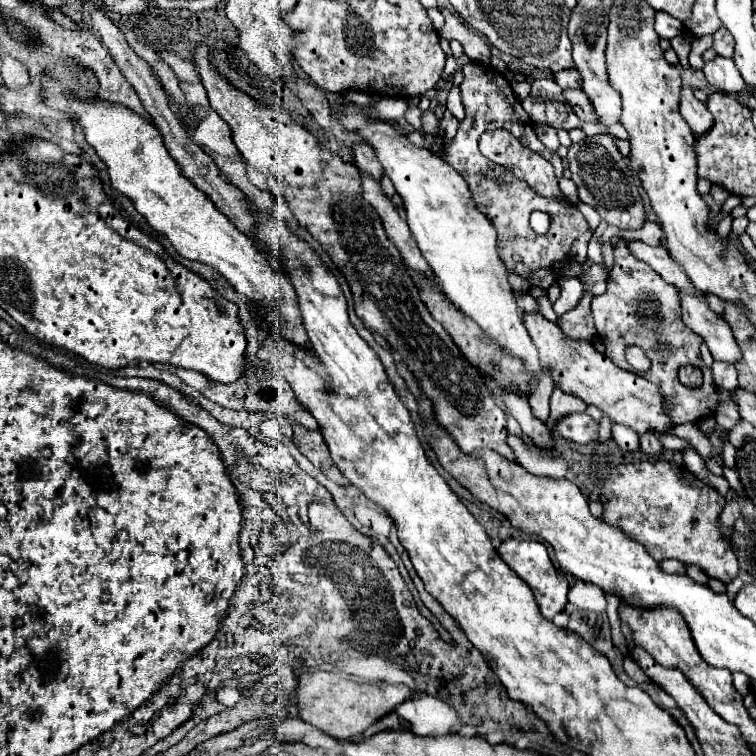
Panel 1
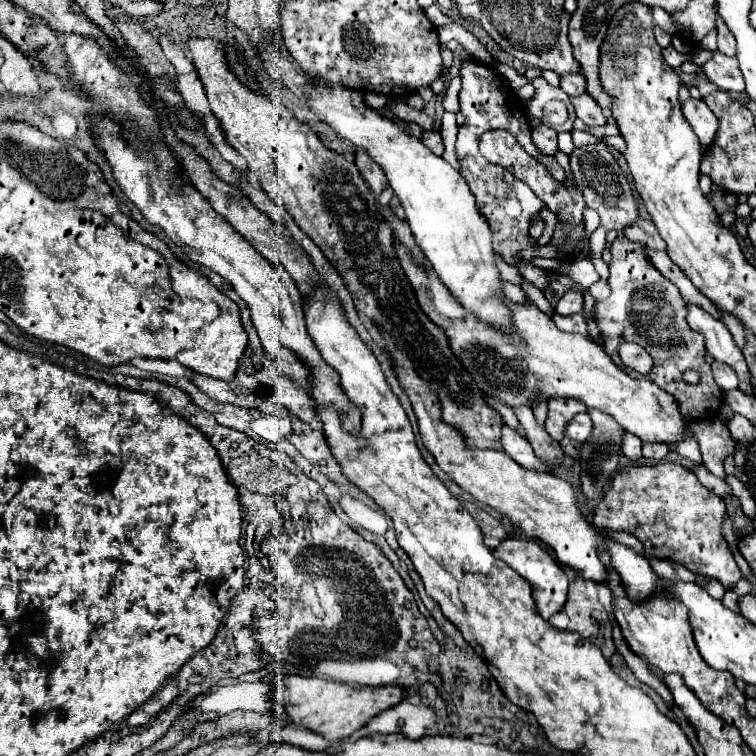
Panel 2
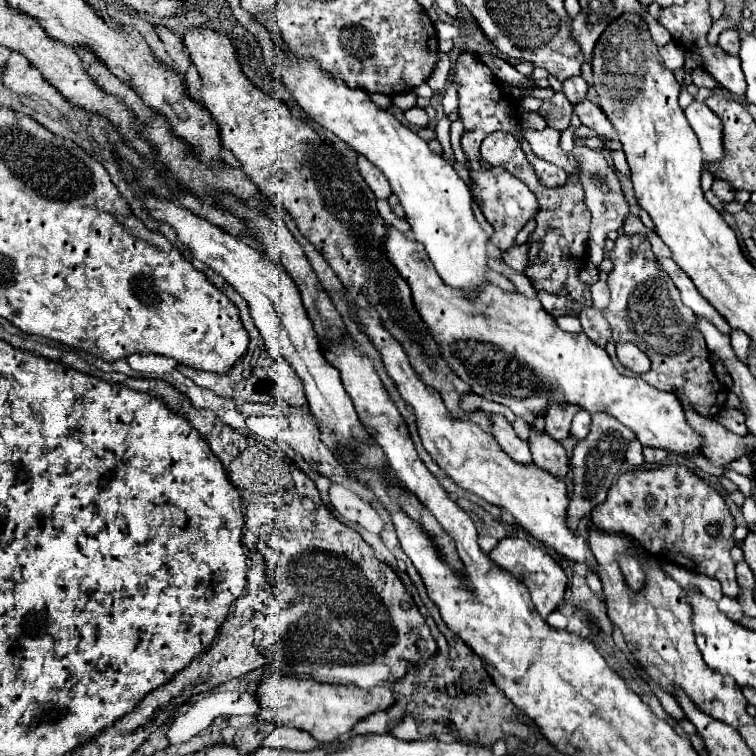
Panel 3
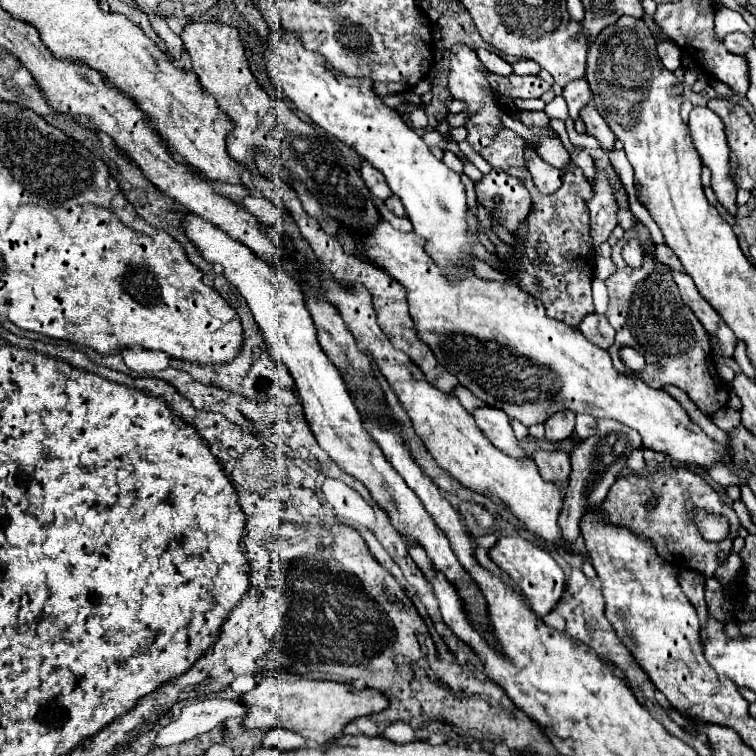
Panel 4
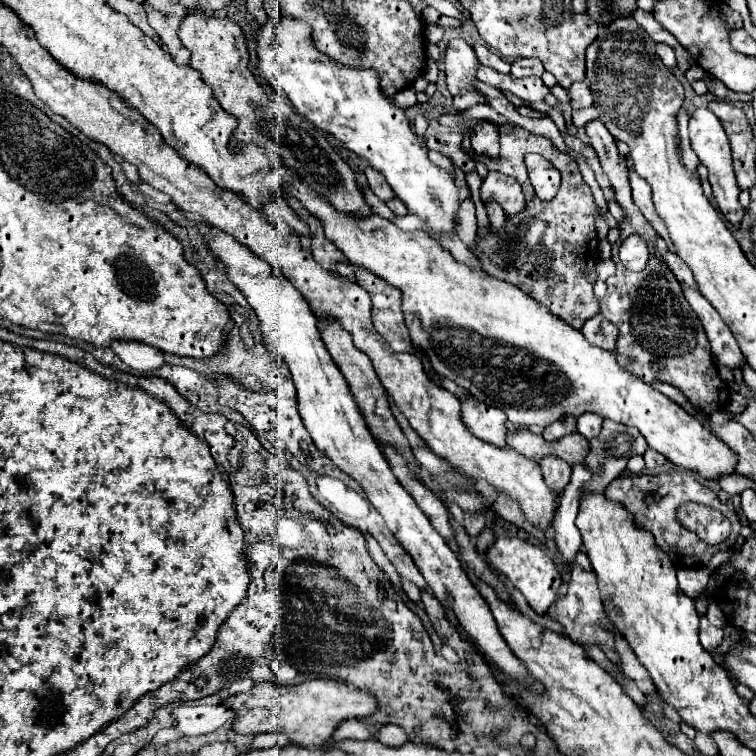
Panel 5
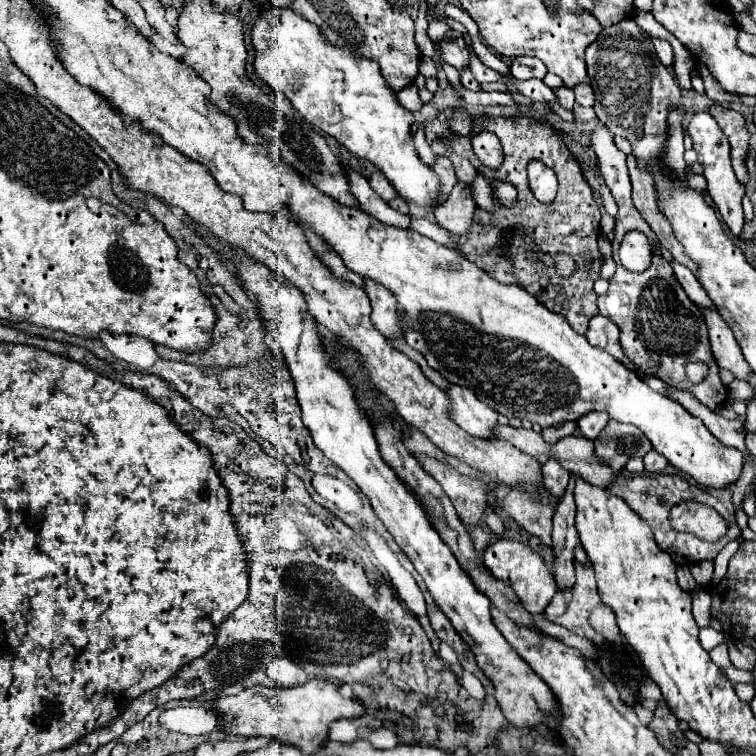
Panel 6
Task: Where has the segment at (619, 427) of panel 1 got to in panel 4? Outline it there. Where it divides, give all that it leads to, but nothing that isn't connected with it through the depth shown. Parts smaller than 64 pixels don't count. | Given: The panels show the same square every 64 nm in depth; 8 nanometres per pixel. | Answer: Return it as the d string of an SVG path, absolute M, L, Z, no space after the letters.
M636 448L636 450L632 450L630 452L630 456L628 456L628 468L632 470L632 472L640 472L640 470L644 470L644 458L642 458L642 448Z

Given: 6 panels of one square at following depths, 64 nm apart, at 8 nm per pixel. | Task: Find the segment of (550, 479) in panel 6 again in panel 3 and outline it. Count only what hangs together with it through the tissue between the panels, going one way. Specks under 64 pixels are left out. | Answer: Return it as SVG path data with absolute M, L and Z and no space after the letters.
M530 426L530 452L534 458L534 464L540 466L542 470L550 472L552 476L560 476L564 478L568 474L568 456L562 448L560 442L552 440L546 432L538 432L534 430L534 426Z

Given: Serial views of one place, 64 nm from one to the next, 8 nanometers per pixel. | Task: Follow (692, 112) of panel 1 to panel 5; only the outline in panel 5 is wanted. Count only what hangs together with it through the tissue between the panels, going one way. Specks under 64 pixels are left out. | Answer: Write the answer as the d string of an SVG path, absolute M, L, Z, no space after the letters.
M698 108L694 110L694 114L690 116L690 142L692 142L692 150L696 152L696 156L700 158L700 162L708 168L708 180L712 184L712 192L714 192L714 200L720 206L722 214L738 228L740 220L744 216L744 208L738 202L738 194L740 188L736 184L734 178L734 170L732 170L732 158L730 158L730 144L726 138L726 132L720 124L720 120L708 110L708 108Z

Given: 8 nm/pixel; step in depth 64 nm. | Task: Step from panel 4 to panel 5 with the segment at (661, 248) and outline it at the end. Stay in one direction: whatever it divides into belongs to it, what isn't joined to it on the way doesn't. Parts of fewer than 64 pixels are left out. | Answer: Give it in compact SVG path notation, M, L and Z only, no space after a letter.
M664 252L662 258L664 258L664 262L668 264L668 268L674 272L674 276L676 276L682 284L688 284L688 286L694 286L694 288L696 288L694 278L692 278L692 272L688 272L688 266L686 266L674 252Z

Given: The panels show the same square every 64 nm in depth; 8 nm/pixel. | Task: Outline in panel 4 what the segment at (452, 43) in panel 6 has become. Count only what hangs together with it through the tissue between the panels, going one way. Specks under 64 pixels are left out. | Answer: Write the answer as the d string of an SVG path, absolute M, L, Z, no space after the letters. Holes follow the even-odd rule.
M454 46L450 52L450 74L448 74L448 86L450 86L450 94L456 100L466 102L466 110L470 110L470 118L466 122L466 130L468 130L468 144L476 151L489 145L494 136L502 128L502 106L498 106L498 102L494 100L494 92L492 86L486 80L488 70L484 68L484 64L478 60L476 52L470 50L468 46ZM476 142L479 142L476 144ZM481 142L481 143L480 143ZM487 142L487 143L485 143Z

